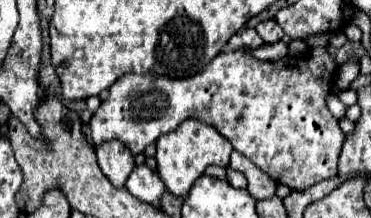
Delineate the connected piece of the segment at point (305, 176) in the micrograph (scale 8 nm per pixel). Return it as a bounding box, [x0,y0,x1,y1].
[92,47,346,191]

